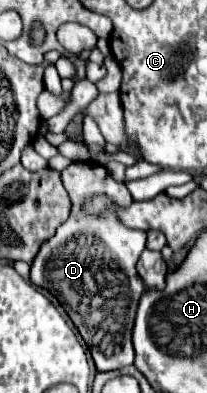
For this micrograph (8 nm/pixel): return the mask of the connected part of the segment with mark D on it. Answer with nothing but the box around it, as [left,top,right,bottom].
[31,162,145,372]

